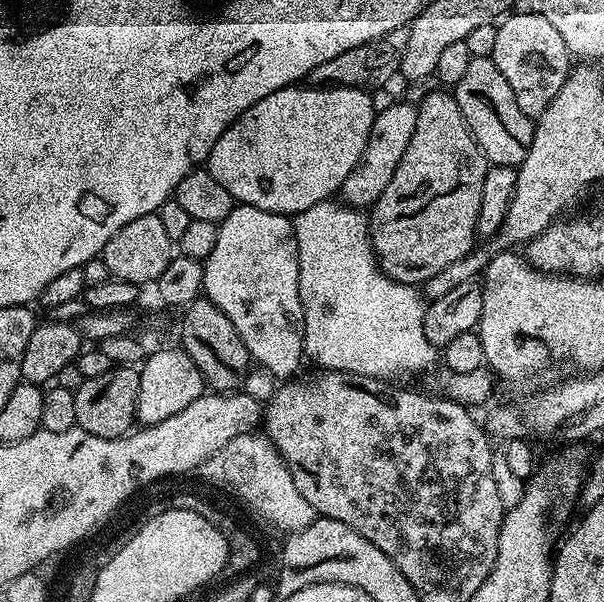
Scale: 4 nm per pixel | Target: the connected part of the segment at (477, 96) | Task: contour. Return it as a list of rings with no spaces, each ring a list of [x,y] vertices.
[[[493,58],[473,59],[464,72],[464,77],[453,84],[452,94],[460,105],[460,113],[470,127],[472,137],[478,142],[478,148],[484,153],[487,164],[518,168],[524,157],[528,157],[535,120],[526,115],[524,109],[520,109],[516,93],[512,93],[512,85],[508,85],[504,73],[496,69]]]

